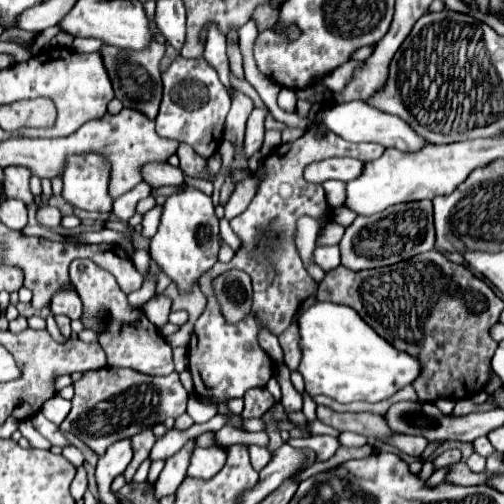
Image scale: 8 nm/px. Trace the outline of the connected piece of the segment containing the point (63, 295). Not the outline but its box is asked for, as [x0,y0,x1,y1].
[52,291,82,319]

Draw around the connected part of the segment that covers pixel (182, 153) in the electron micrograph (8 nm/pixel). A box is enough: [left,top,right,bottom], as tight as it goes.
[176,143,210,179]

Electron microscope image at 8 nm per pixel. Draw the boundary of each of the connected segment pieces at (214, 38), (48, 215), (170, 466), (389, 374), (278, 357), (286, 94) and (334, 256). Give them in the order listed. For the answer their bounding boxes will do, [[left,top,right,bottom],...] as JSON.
[[204,23,230,87],[36,207,62,229],[154,439,196,499],[298,303,422,403],[258,329,284,363],[278,89,296,111],[314,245,340,271]]

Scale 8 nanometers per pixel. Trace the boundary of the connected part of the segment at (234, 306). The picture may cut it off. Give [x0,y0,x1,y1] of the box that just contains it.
[212,271,252,323]

